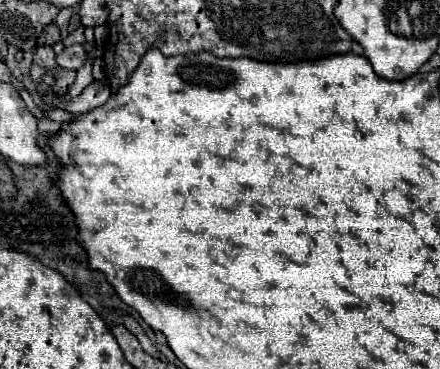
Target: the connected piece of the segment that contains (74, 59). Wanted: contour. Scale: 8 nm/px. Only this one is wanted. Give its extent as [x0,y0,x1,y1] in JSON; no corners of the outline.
[56,46,86,70]

